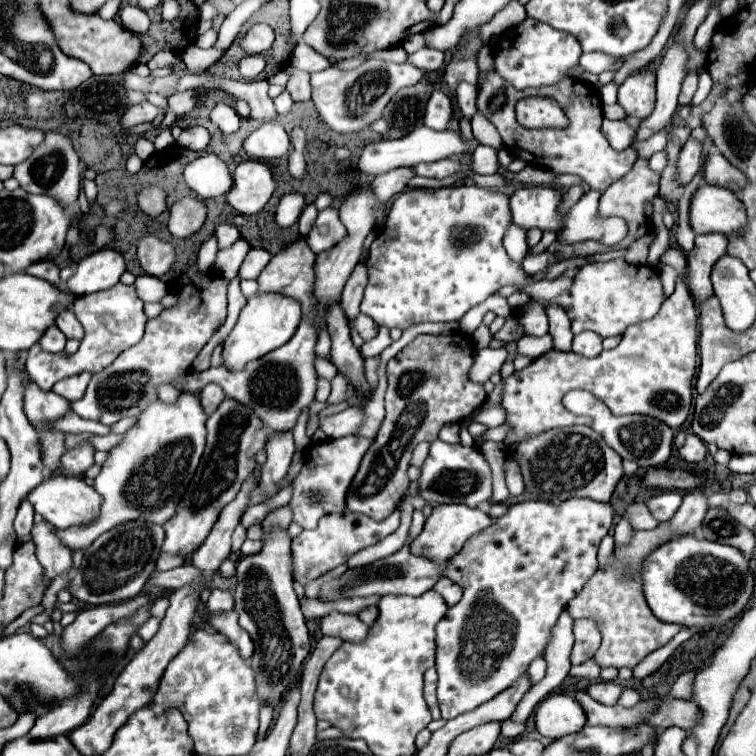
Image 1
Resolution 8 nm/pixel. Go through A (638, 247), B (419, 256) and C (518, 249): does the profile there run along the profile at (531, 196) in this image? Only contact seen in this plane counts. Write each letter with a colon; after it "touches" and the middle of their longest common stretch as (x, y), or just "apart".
A: apart
B: touches (509, 207)
C: touches (518, 226)

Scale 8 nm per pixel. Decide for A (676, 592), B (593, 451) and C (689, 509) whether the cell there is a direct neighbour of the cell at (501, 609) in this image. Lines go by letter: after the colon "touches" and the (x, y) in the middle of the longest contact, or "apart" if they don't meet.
A: apart
B: touches (569, 499)
C: touches (582, 588)

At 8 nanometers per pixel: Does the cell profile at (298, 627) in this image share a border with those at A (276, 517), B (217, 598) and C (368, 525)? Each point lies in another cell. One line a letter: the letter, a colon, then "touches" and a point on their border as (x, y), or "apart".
A: touches (271, 528)
B: touches (233, 601)
C: touches (291, 561)

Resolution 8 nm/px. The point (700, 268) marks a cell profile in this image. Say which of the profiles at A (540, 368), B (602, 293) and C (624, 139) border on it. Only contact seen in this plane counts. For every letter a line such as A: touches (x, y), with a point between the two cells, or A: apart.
A: touches (686, 282)
B: apart
C: apart

